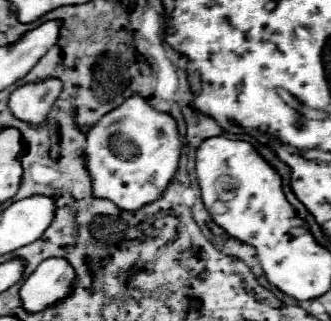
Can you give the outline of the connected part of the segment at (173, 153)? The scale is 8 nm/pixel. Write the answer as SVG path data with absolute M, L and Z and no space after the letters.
M133 95L123 105L107 113L89 133L87 133L87 169L93 179L93 195L101 199L113 201L119 209L125 211L137 211L159 197L163 197L165 189L173 181L177 167L179 167L179 155L181 155L181 139L177 131L177 123L171 115L159 113L153 109L143 97Z

